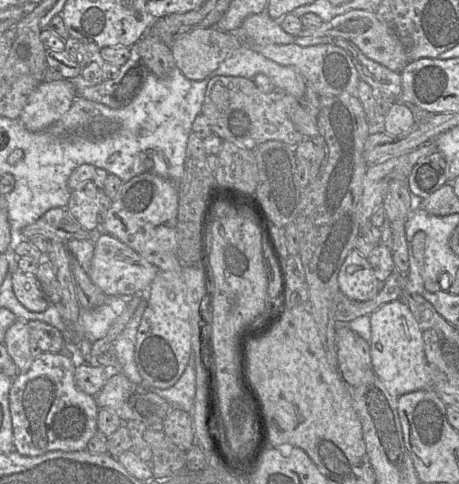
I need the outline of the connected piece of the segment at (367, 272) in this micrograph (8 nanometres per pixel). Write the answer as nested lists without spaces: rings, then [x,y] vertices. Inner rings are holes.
[[[356,249],[352,250],[343,263],[338,283],[340,291],[356,301],[370,301],[379,293],[382,284],[375,276],[367,258]]]

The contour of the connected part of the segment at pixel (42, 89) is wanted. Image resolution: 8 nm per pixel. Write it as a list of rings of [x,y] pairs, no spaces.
[[[44,81],[29,97],[19,120],[31,132],[38,132],[59,120],[77,97],[73,81]]]

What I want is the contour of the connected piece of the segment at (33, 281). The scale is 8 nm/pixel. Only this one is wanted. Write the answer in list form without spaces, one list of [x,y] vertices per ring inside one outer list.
[[[17,269],[12,275],[12,286],[17,300],[29,311],[43,312],[50,305],[36,275]]]

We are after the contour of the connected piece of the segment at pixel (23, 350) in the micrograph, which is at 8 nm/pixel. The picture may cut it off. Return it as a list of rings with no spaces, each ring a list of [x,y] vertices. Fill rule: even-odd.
[[[17,319],[6,331],[4,345],[16,364],[19,373],[27,372],[33,362],[30,354],[30,333],[28,322]]]

